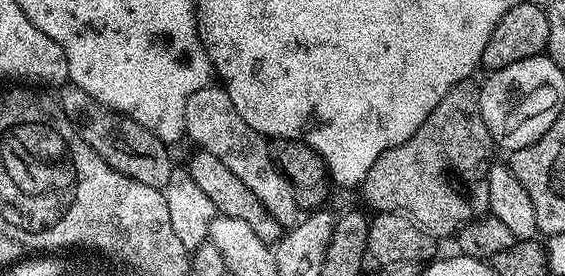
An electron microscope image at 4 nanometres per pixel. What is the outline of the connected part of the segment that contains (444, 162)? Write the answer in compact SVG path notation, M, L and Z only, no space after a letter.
M474 81L458 83L451 87L444 101L428 113L428 121L424 121L424 125L420 125L408 141L388 149L371 165L360 184L362 199L371 207L371 212L397 211L409 215L435 237L453 236L458 228L490 210L488 173L492 166L490 154L495 154L495 151L494 139L488 133L488 125L484 125L484 117L480 113L479 84Z

